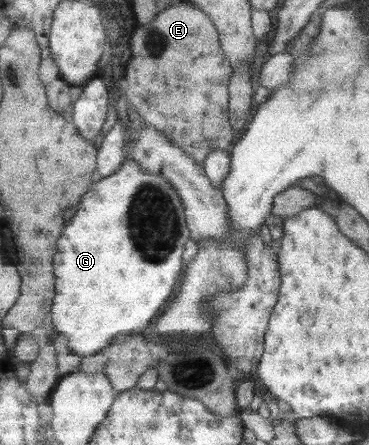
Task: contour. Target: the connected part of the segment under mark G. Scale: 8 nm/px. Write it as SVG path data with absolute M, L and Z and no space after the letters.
M126 159L122 167L111 176L102 177L96 180L90 189L83 195L81 202L77 205L78 210L66 224L63 229L61 238L58 240L58 254L54 258L54 273L56 274L56 297L52 312L49 315L51 327L58 330L68 338L68 345L74 350L79 357L93 356L110 346L120 335L135 333L137 330L147 328L153 318L159 314L159 308L167 302L167 298L175 292L175 286L181 278L183 268L183 252L185 244L191 239L191 231L187 224L186 208L178 193L178 190L172 186L170 180L163 175L153 176L146 173L144 168L134 160Z

